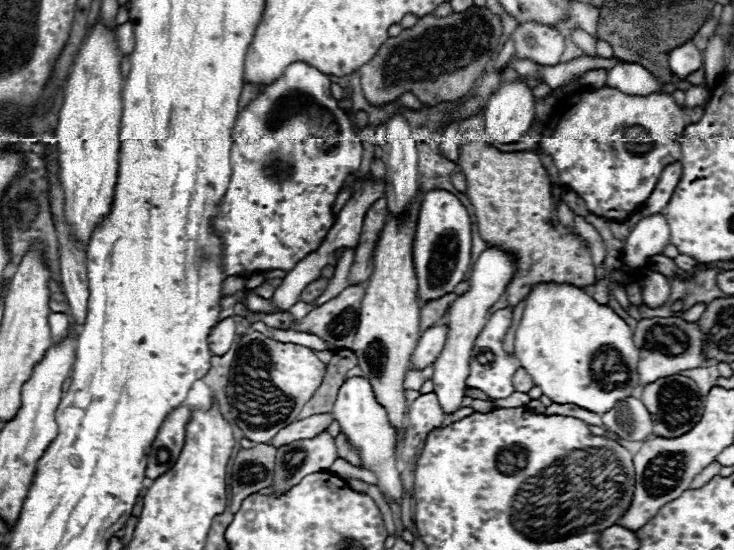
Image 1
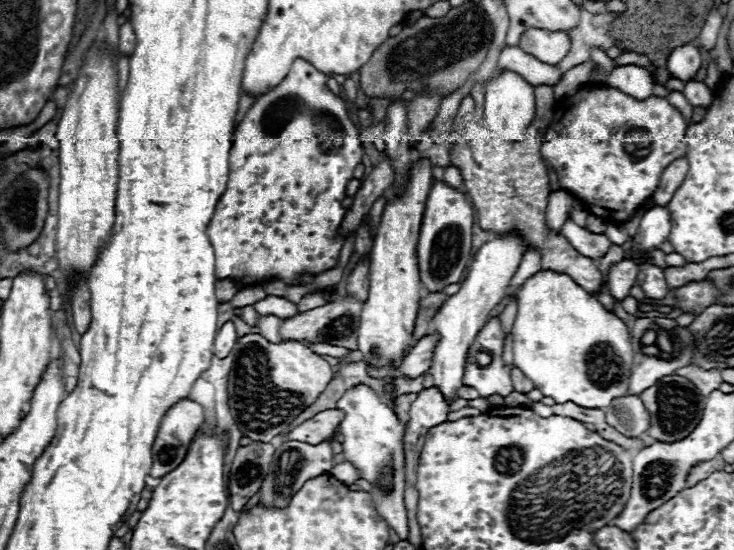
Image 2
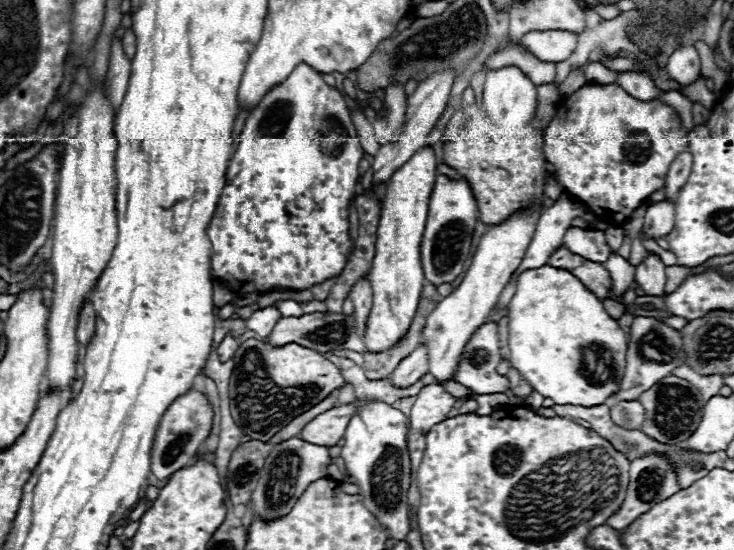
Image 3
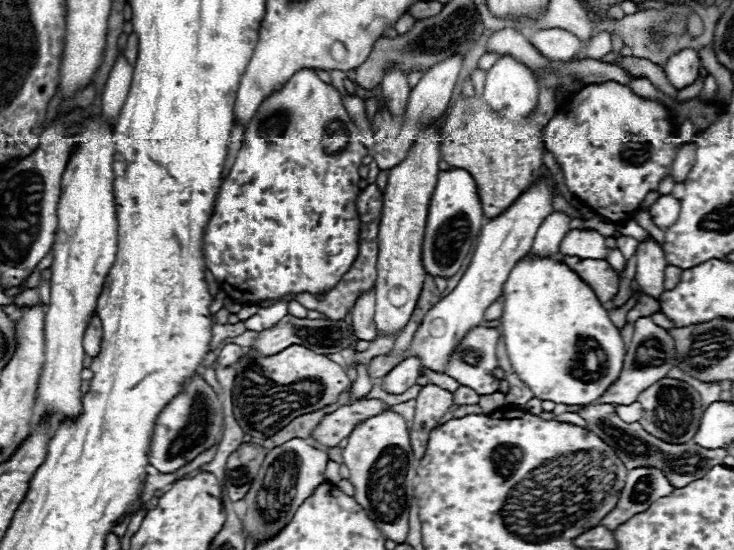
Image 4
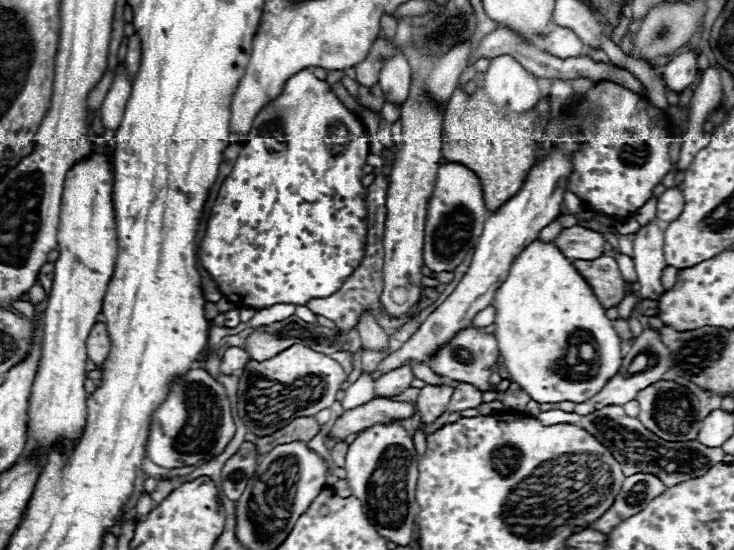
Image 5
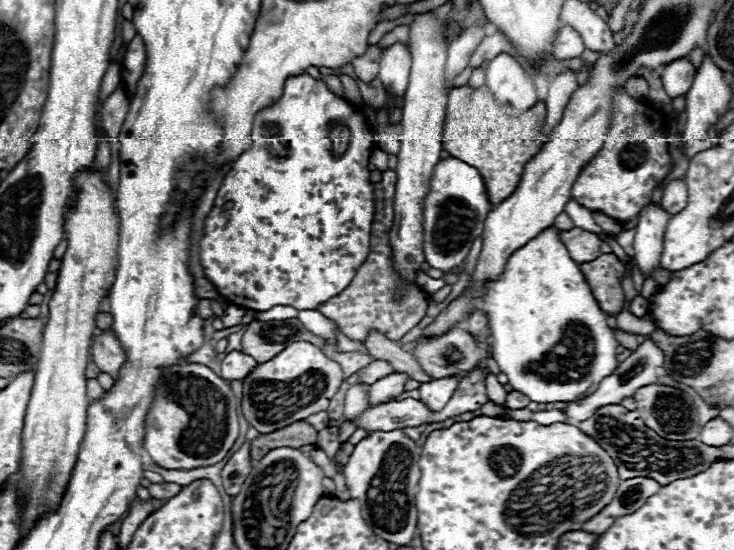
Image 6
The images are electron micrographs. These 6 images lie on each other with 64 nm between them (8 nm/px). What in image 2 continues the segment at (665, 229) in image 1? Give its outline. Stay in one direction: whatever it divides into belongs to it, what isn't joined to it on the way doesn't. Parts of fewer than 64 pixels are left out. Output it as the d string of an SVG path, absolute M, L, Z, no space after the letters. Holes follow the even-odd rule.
M652 206L640 220L638 234L634 236L634 246L640 252L650 252L658 248L672 230L670 210L666 206Z

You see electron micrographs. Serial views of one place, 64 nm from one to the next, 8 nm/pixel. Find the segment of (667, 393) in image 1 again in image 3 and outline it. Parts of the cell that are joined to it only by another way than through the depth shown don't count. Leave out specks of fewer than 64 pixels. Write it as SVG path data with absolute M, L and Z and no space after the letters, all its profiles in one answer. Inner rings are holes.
M666 376L666 378L658 380L658 384L654 384L654 388L648 388L646 392L642 392L642 396L638 400L646 410L646 420L644 420L642 432L646 432L650 438L654 438L662 444L674 446L674 444L688 440L700 424L704 400L702 400L700 392L688 380L682 380L676 376Z

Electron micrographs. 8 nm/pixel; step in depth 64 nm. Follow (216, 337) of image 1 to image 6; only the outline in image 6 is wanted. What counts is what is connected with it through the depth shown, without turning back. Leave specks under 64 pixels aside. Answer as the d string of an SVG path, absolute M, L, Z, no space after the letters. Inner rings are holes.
M230 352L224 360L222 360L222 372L220 376L224 380L244 380L254 368L258 366L258 362L242 352Z

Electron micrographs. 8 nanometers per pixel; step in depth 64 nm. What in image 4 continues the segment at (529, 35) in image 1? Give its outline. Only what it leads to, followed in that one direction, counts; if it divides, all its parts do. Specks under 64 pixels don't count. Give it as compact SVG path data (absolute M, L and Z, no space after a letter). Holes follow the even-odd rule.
M548 28L548 30L532 32L528 40L540 50L542 56L550 60L570 60L582 48L582 42L578 40L578 36L562 28Z

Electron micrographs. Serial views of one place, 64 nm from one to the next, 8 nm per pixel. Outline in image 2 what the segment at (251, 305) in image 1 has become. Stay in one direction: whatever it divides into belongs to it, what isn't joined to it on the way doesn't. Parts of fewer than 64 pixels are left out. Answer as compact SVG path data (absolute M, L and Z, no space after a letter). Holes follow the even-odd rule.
M268 296L264 300L258 300L252 306L260 314L276 314L280 318L290 318L290 316L298 314L298 306L286 298L280 298L280 296Z

